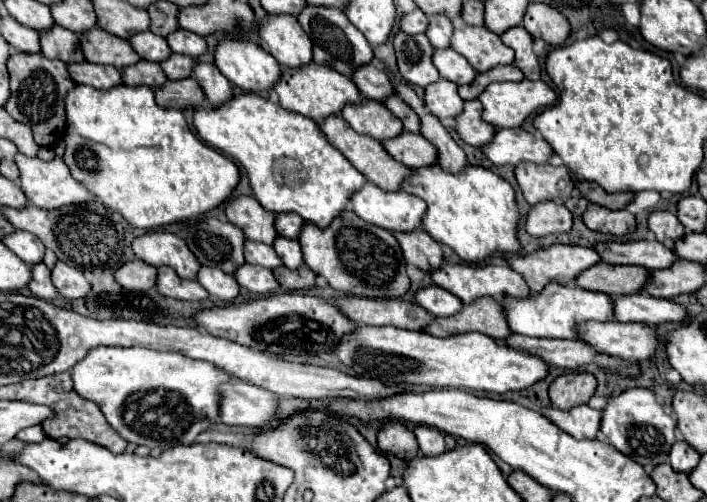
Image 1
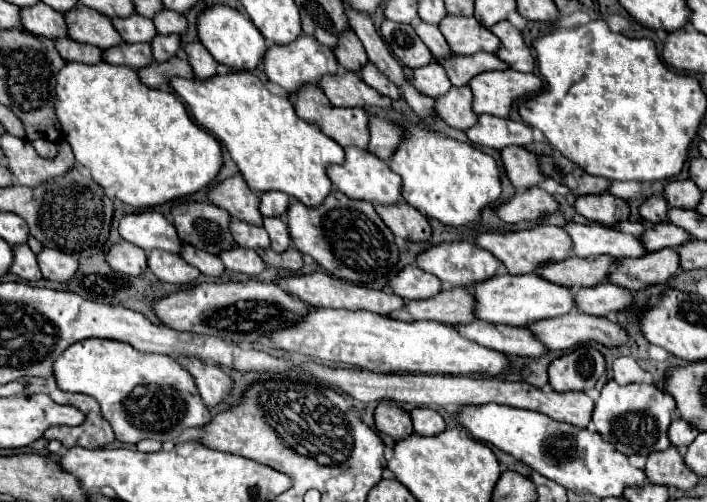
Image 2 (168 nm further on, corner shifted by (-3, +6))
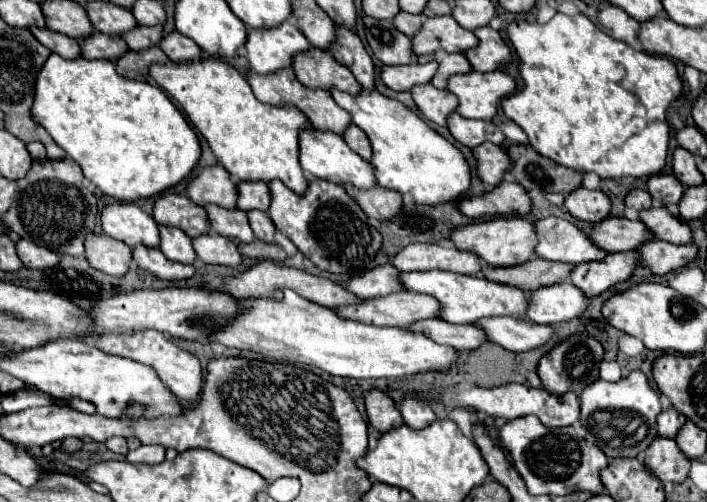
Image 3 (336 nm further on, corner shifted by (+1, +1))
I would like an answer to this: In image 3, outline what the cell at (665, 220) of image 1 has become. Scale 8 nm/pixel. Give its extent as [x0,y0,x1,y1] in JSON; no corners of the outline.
[625,189,653,213]

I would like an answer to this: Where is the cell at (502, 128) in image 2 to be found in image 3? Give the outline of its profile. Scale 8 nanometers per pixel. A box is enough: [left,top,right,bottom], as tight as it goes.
[449,113,507,147]

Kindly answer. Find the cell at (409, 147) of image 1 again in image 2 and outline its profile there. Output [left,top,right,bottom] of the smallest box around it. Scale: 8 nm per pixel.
[367,116,403,160]

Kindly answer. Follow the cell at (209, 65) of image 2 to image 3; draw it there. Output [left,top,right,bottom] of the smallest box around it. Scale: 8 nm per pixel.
[159,31,201,63]

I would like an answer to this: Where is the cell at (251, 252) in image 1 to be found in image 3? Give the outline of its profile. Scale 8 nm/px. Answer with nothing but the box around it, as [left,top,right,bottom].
[205,207,255,243]

